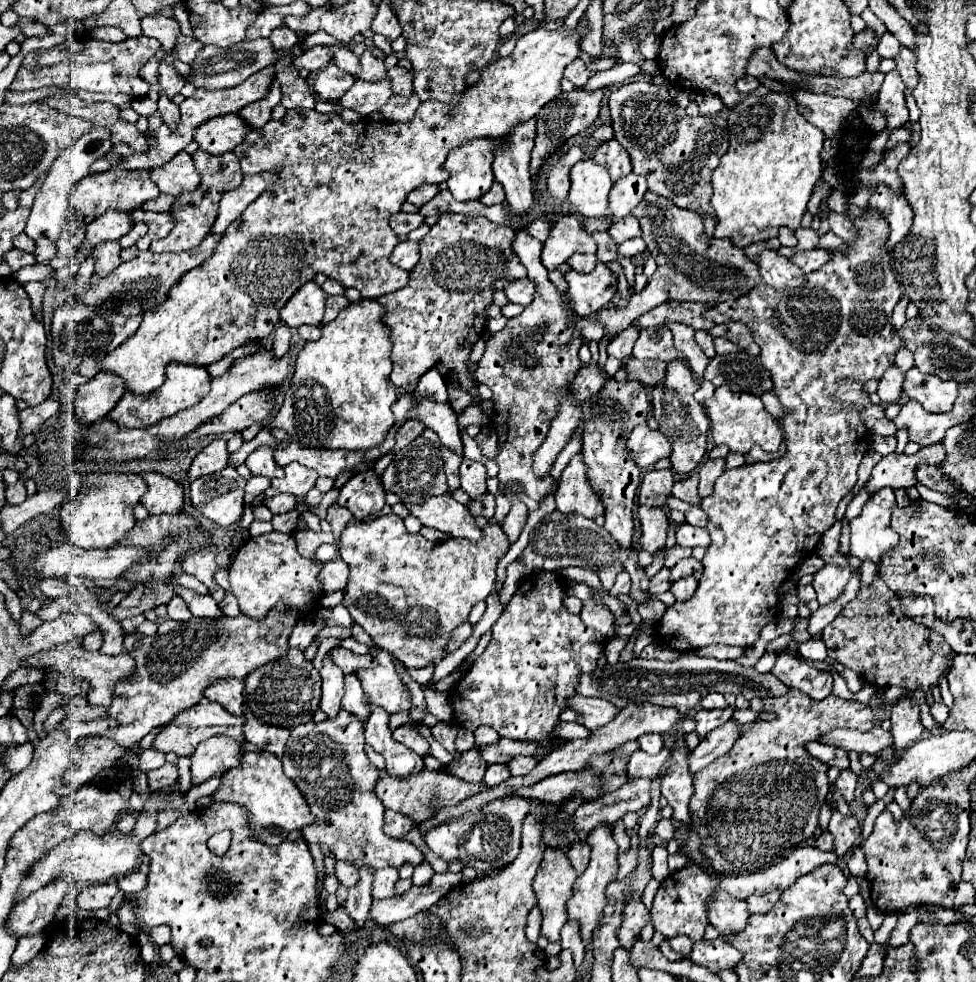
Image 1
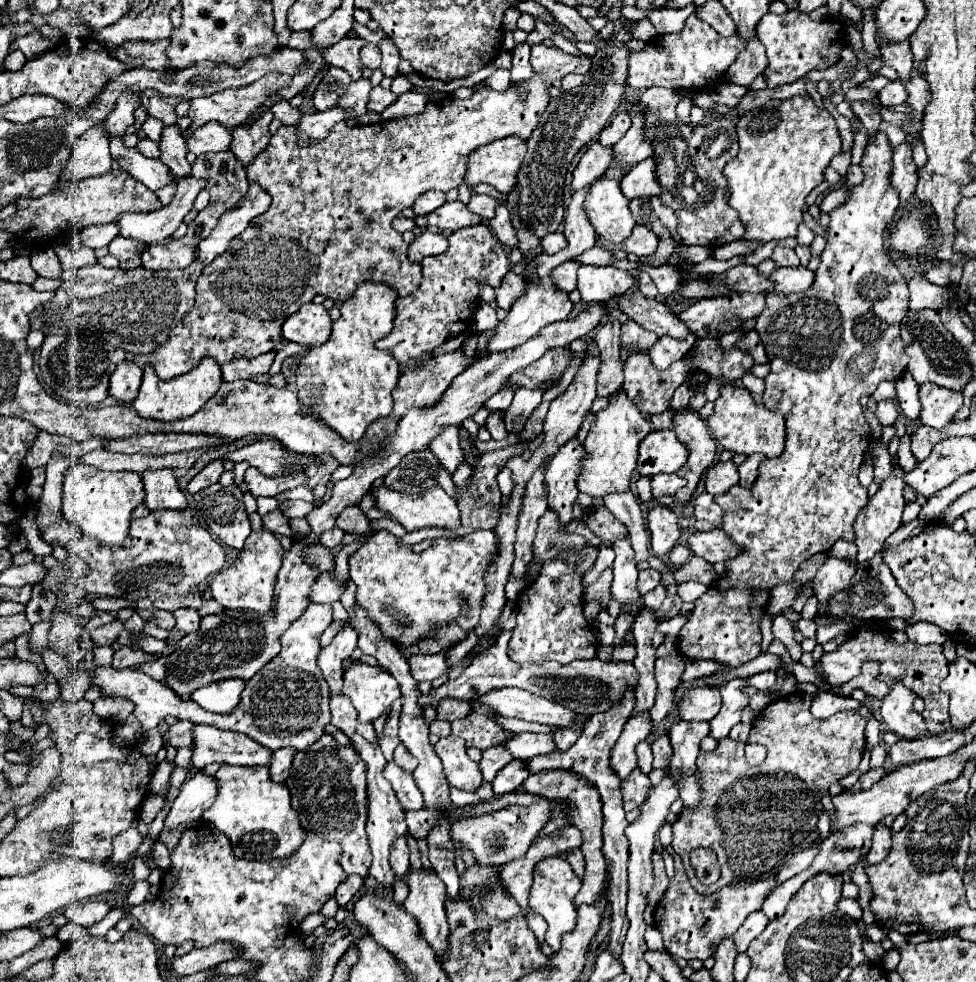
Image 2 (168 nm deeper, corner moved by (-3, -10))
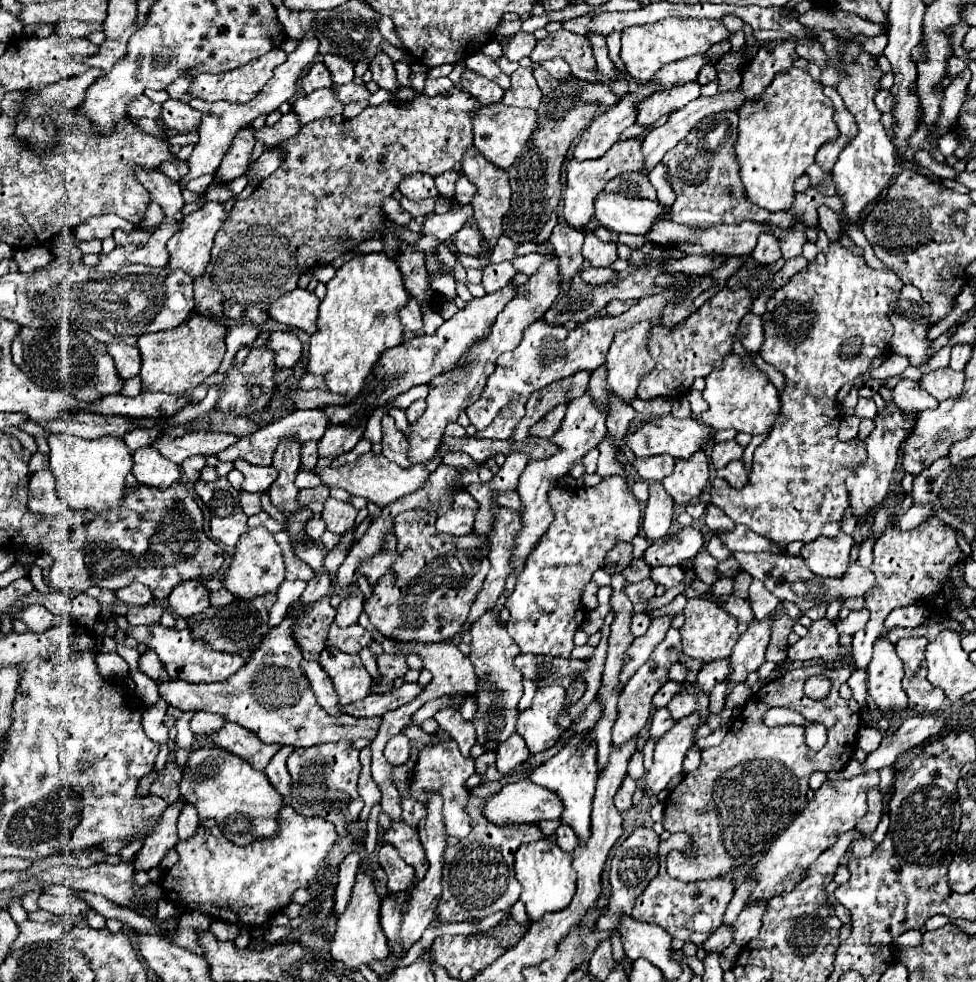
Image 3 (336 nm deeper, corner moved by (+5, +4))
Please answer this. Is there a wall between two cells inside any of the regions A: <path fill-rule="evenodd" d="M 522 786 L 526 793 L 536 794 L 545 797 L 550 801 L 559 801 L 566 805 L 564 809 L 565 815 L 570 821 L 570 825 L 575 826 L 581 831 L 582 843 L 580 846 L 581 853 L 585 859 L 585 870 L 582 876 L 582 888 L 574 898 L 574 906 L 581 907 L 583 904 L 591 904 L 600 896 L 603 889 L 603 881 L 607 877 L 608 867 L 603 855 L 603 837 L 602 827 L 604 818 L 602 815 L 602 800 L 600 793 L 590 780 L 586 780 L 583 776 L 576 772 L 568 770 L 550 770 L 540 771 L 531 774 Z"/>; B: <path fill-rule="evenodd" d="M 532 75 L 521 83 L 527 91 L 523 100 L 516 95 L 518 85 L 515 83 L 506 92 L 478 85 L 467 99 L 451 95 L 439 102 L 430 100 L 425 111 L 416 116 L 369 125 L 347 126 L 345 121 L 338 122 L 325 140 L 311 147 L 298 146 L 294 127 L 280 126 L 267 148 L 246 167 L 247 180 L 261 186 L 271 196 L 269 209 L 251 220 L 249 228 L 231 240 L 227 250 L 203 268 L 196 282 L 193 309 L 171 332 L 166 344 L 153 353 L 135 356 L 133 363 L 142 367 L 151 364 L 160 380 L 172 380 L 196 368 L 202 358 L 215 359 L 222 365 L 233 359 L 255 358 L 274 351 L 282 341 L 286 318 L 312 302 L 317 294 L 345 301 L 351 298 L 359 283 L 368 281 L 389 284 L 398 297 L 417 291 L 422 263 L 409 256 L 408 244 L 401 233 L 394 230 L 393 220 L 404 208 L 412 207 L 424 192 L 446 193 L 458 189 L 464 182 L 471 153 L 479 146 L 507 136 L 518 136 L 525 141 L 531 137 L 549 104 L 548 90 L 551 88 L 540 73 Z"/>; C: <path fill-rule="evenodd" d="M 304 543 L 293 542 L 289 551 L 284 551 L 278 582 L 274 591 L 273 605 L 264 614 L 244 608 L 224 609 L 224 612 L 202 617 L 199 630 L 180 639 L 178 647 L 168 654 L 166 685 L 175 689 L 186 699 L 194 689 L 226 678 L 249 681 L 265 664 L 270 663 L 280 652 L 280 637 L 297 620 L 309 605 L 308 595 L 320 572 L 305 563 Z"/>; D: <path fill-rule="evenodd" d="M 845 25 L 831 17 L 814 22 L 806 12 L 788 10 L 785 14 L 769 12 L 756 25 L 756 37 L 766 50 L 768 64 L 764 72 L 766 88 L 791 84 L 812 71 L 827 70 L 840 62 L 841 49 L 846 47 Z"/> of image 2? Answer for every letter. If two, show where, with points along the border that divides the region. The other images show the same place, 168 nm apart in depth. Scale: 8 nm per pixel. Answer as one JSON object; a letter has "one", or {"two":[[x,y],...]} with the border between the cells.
{"A":"one","B":"one","C":"one","D":"one"}

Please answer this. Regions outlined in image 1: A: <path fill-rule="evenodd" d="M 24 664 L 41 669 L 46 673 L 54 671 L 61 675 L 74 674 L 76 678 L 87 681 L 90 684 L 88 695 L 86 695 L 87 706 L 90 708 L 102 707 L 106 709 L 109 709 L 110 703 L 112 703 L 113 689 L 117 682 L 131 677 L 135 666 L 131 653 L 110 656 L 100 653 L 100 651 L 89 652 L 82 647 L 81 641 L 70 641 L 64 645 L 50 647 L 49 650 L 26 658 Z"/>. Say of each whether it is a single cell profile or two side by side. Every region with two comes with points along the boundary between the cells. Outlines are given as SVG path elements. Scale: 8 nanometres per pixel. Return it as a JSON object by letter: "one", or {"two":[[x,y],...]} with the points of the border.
{"A":"one"}

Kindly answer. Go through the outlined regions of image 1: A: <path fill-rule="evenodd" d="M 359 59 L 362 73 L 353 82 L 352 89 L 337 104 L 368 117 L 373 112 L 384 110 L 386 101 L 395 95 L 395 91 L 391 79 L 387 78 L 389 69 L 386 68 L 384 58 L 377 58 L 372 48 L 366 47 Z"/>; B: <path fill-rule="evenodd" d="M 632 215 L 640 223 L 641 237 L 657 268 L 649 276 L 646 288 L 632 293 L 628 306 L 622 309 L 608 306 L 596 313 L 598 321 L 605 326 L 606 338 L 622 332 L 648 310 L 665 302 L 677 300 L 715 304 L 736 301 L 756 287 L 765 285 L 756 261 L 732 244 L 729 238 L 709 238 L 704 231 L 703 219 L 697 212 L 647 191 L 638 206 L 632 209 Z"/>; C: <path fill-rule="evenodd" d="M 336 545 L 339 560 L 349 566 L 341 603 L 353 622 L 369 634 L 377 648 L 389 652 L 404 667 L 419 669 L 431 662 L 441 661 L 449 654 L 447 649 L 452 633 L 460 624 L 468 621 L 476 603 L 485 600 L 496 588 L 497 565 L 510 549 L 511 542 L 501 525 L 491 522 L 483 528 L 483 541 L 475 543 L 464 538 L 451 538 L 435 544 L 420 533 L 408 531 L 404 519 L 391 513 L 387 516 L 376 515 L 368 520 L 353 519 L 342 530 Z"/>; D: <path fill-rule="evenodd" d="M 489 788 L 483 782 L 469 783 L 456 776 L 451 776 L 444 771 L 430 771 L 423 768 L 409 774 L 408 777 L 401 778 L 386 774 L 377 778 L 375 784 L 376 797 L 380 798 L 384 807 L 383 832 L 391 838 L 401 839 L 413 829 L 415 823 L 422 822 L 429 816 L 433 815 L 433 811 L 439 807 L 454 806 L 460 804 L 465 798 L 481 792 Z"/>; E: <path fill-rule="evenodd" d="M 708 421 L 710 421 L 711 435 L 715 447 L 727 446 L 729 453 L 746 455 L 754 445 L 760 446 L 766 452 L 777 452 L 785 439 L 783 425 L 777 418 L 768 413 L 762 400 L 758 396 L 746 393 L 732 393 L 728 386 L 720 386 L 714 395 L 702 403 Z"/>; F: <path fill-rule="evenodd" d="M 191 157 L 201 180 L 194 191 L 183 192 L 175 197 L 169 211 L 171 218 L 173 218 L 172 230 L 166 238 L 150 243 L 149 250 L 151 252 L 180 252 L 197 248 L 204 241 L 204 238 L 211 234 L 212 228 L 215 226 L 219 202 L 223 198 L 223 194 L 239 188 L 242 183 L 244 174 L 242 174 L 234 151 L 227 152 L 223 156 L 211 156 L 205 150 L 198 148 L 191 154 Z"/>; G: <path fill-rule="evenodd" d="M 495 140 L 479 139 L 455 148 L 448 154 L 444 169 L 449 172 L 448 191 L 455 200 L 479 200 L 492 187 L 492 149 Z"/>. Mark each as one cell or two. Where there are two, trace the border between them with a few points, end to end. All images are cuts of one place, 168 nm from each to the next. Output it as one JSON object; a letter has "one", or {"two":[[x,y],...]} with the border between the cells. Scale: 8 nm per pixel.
{"A":{"two":[[386,77],[381,77],[375,81],[359,79]]},"B":"one","C":"one","D":{"two":[[386,809],[389,808],[405,813],[415,822]]},"E":"one","F":"one","G":"one"}

